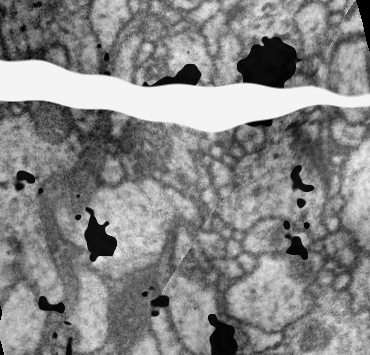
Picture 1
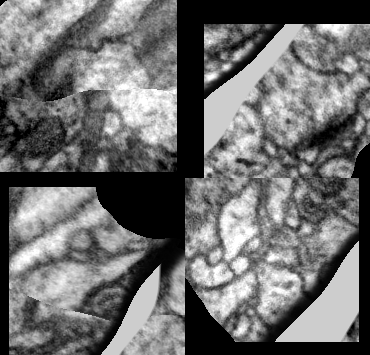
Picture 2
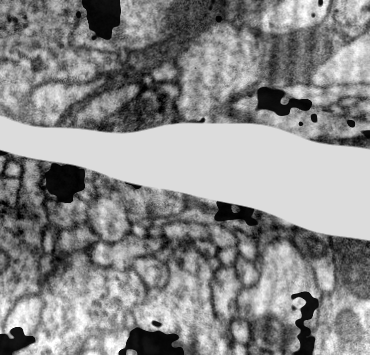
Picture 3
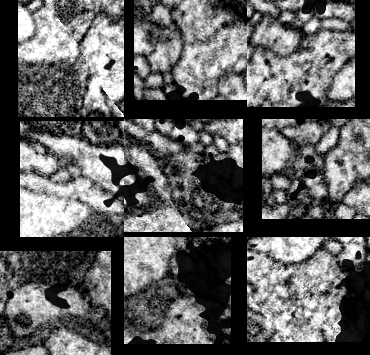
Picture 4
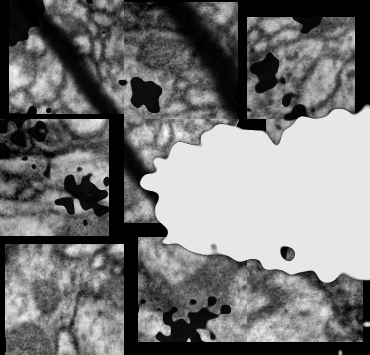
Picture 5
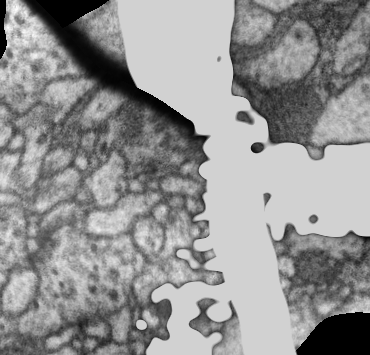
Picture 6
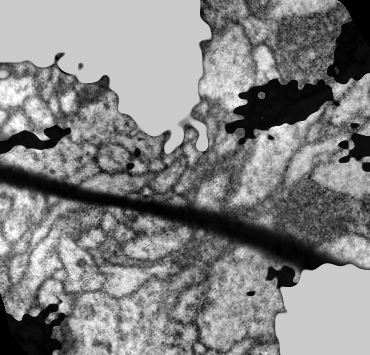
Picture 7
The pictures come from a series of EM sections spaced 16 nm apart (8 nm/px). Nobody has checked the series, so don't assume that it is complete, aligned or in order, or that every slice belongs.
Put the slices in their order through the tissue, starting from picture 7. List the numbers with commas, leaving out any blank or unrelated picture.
7, 6, 3, 5, 4, 2, 1

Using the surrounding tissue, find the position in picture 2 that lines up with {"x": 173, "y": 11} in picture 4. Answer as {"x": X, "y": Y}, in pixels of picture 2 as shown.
{"x": 346, "y": 77}

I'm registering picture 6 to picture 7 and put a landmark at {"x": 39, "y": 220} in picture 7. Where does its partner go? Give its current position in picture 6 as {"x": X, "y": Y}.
{"x": 12, "y": 211}

